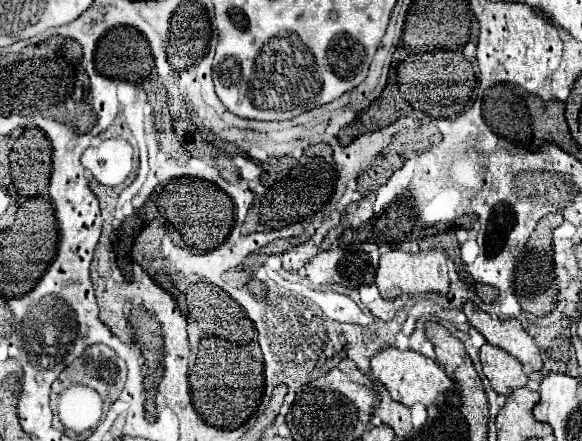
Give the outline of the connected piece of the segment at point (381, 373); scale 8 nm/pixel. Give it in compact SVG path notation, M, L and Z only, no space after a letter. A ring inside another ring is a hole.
M386 346L370 358L370 370L372 376L390 392L392 400L402 402L406 406L412 406L414 402L422 402L424 406L442 404L448 392L452 390L452 380L446 376L444 368L440 368L432 358L422 356L414 350L400 350L394 346Z

